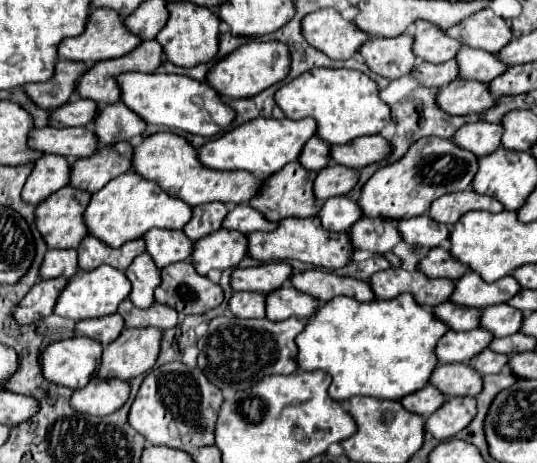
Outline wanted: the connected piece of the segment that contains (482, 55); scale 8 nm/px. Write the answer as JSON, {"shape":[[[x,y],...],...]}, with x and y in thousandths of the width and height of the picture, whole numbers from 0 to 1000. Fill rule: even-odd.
{"shape":[[[864,102],[864,110],[849,119],[849,132],[857,136],[857,166],[894,171],[901,179],[912,179],[946,149],[946,140],[935,136],[927,119],[879,102]]]}

